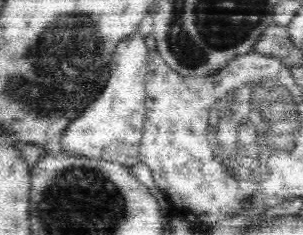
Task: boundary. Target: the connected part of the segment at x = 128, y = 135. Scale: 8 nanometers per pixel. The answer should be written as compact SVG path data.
M134 36L130 42L126 40L126 44L122 42L114 50L111 74L104 90L62 132L62 138L58 140L62 146L60 152L117 162L127 167L140 163L139 151L146 120L145 79L148 75L148 55L145 40L138 36Z

